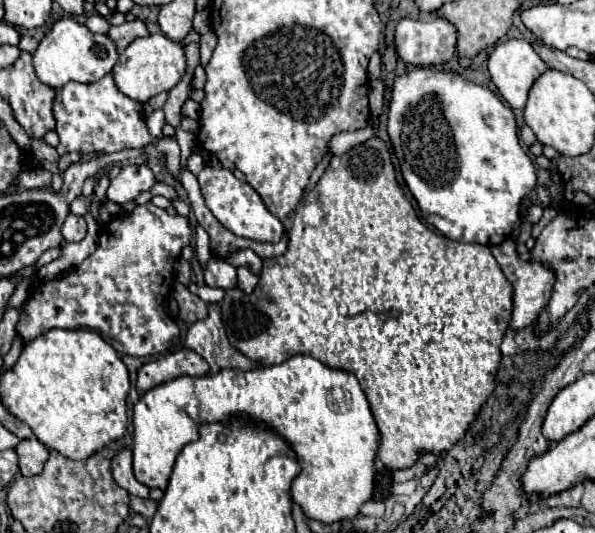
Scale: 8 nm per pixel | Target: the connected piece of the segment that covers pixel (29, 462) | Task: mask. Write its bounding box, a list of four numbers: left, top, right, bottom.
[16,438,48,476]

